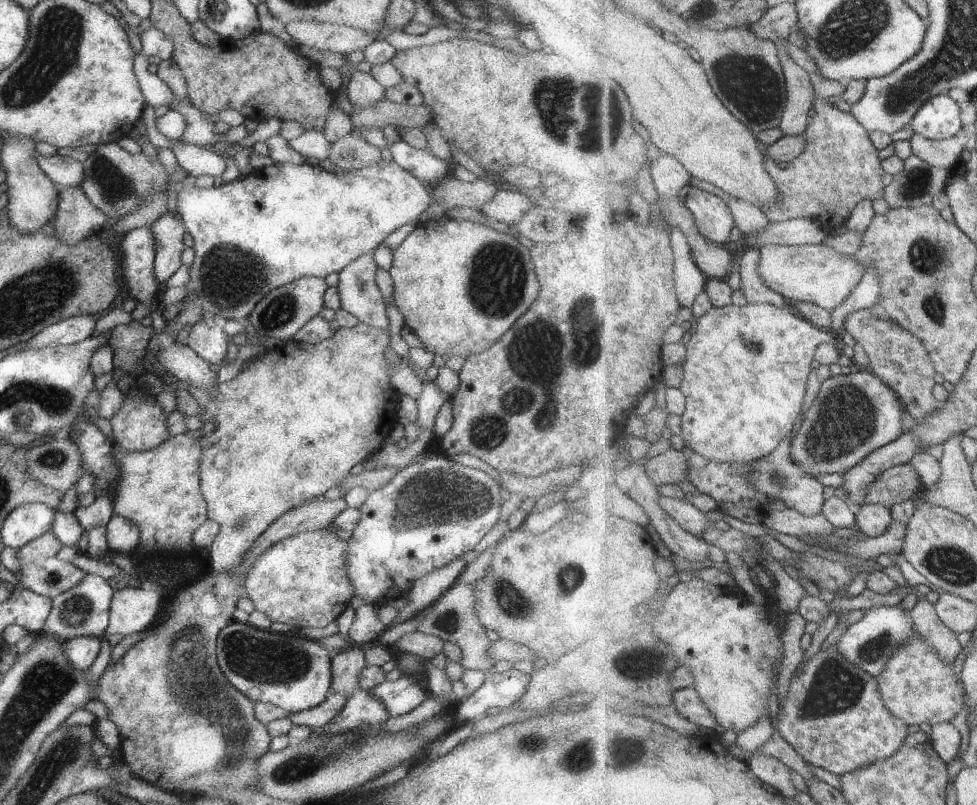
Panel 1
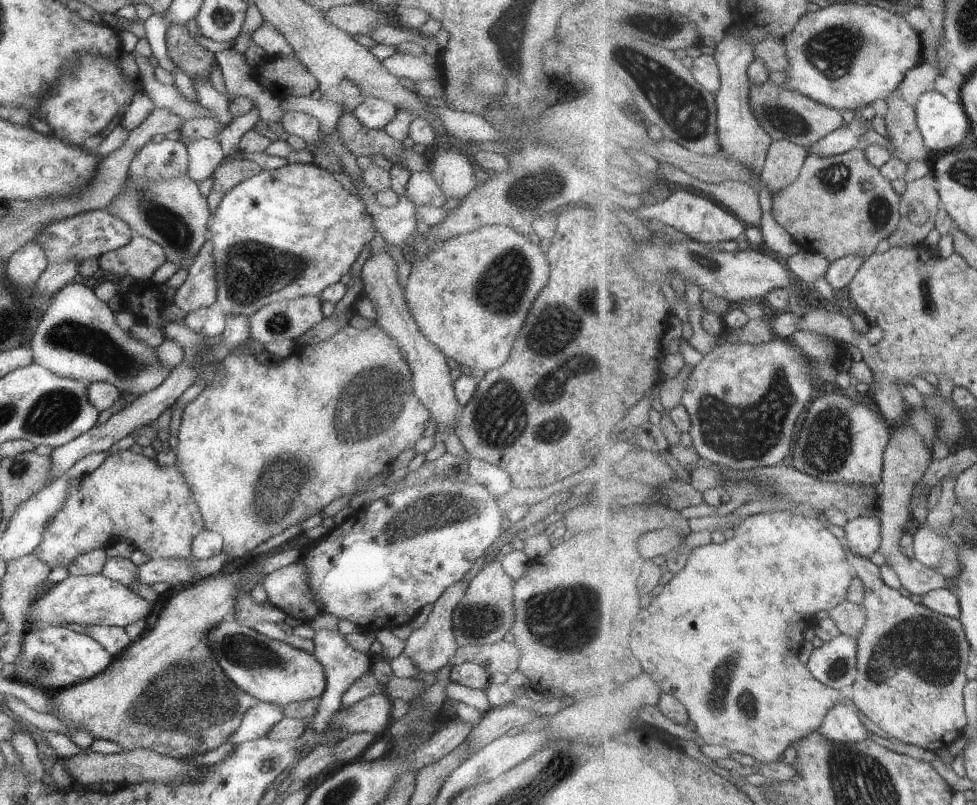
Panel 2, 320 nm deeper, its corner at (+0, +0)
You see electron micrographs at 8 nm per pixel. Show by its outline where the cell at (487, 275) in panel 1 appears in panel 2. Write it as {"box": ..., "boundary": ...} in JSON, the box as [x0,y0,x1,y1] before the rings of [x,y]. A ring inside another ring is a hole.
{"box":[403,225,547,372],"boundary":[[[490,225],[434,245],[412,264],[403,298],[419,332],[445,357],[487,372],[507,360],[525,314],[547,282],[546,255],[528,237]]]}

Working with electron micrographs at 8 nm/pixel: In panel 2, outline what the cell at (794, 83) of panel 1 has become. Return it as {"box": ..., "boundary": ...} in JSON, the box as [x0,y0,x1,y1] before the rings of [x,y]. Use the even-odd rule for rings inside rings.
{"box":[762,140,810,198],"boundary":[[[788,140],[777,141],[769,147],[762,172],[762,186],[769,188],[774,198],[790,187],[800,175],[810,152]]]}

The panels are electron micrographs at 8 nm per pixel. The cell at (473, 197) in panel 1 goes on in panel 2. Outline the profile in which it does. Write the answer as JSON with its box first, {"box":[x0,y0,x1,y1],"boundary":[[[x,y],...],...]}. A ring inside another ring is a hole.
{"box":[404,171,447,206],"boundary":[[[419,171],[410,173],[404,186],[405,196],[415,206],[442,206],[447,199],[433,180],[431,173]]]}

